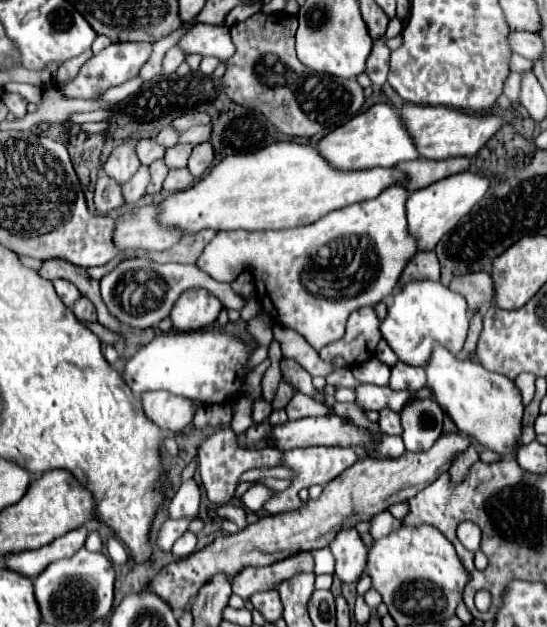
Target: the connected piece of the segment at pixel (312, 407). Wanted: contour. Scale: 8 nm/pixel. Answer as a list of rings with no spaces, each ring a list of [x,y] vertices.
[[[298,392],[288,402],[286,412],[288,412],[288,420],[298,420],[298,418],[306,418],[306,416],[326,416],[328,414],[328,406],[326,404],[318,404],[310,396]]]

